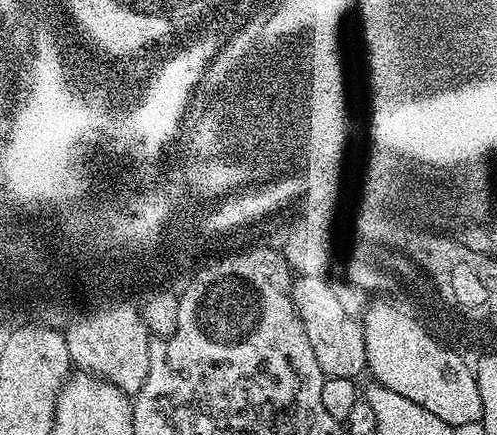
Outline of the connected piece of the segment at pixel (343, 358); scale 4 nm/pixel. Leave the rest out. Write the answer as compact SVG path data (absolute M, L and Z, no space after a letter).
M307 274L295 277L290 288L290 299L304 324L304 332L308 332L308 344L312 344L312 353L316 356L316 364L320 364L322 373L327 378L361 379L366 370L366 345L364 332L359 319L348 316L348 311L340 304L340 296L336 296L331 279L326 276L308 276Z

